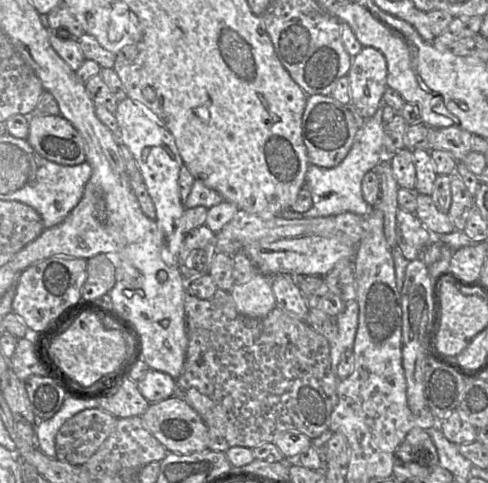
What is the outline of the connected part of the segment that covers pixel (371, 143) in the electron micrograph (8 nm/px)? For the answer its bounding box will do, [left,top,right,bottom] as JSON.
[277,101,386,220]

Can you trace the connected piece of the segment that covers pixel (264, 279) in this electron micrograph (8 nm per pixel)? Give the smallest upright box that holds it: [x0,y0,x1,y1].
[229,272,277,318]

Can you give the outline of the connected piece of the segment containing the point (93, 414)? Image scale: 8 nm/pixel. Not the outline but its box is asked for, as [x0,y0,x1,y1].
[56,408,116,465]

